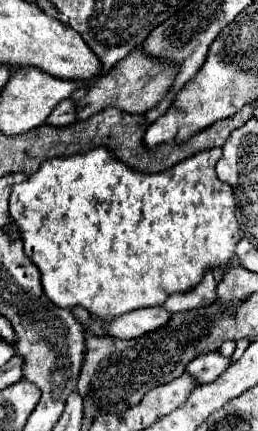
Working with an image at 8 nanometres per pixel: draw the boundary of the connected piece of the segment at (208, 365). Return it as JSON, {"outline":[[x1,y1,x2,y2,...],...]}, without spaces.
{"outline":[[212,352,212,354,202,354,200,358,194,358,186,366,186,370,196,378,198,384,208,384,208,382,214,382,224,370,228,370,230,364,232,364,232,358,226,358,220,352]]}

